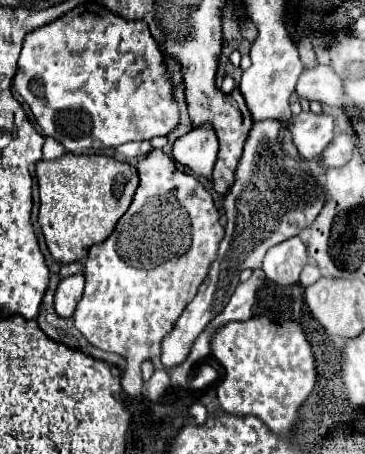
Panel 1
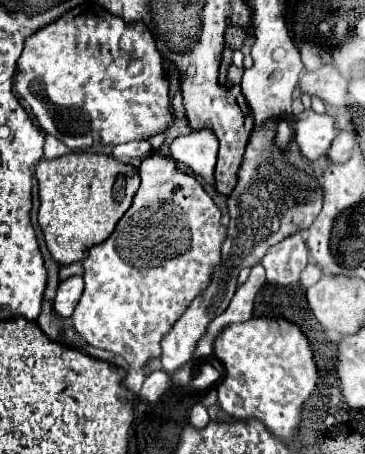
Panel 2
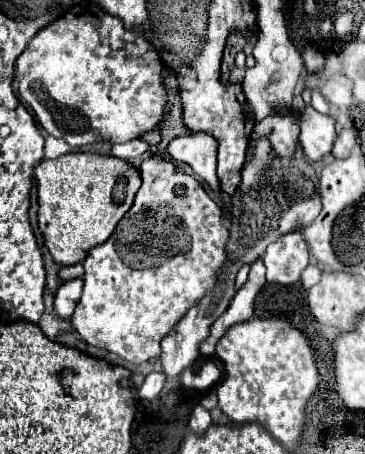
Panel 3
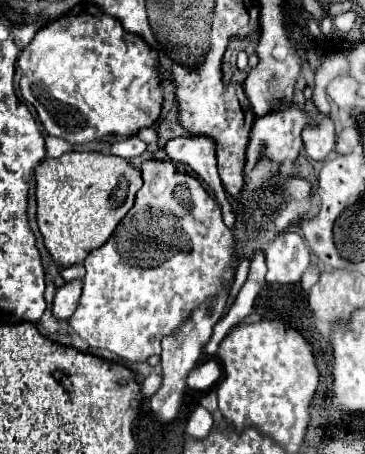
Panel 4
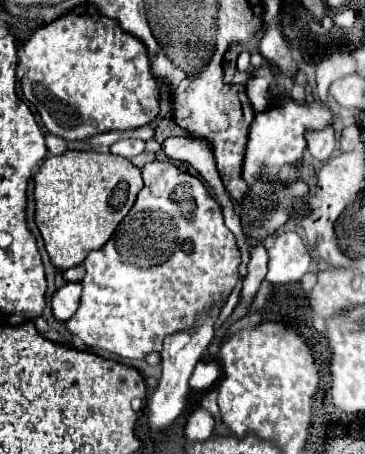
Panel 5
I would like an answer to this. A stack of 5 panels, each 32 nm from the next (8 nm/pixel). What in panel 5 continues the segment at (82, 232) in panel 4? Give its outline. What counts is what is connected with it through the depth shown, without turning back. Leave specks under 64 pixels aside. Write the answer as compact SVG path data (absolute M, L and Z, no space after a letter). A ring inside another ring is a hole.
M66 150L60 156L46 158L34 176L34 220L52 264L64 272L80 266L88 252L102 248L134 206L142 186L140 170L124 156L92 150Z

